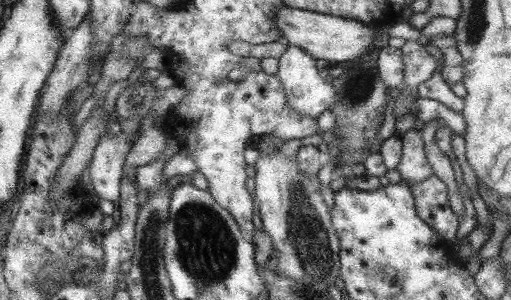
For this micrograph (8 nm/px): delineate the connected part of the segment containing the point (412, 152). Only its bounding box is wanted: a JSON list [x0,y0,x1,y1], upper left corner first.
[395,128,434,183]

